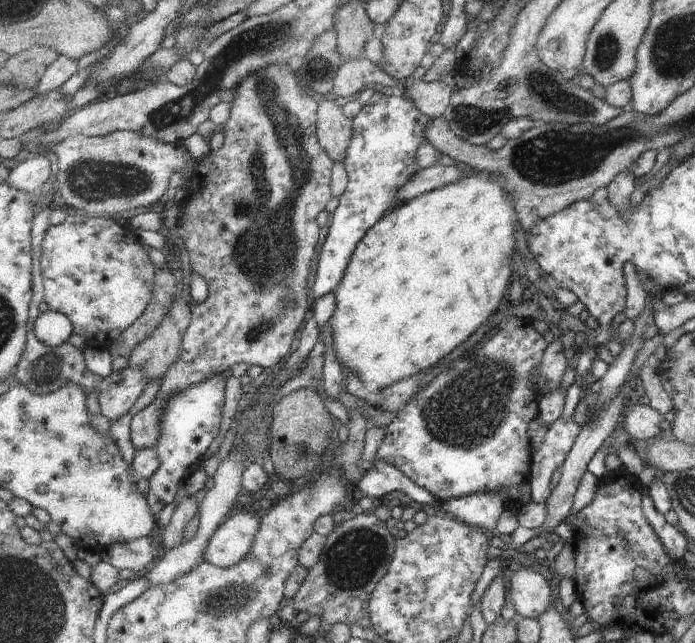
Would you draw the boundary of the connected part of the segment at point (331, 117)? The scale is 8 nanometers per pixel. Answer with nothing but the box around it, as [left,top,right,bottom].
[319,95,354,162]

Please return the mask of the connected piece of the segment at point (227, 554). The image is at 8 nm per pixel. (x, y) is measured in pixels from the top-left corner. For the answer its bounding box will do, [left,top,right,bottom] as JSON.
[205,510,263,568]

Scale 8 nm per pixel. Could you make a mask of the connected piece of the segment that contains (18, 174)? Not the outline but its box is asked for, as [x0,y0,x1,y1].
[4,155,54,193]

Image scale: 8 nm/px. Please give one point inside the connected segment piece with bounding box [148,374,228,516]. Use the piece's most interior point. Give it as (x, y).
(192, 419)

